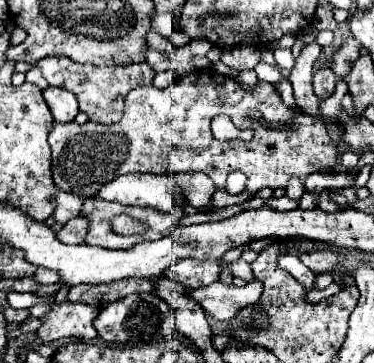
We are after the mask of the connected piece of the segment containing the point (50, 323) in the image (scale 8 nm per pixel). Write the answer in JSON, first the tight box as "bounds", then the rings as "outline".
{"bounds":[38,303,98,343],"outline":[[[60,303],[52,305],[52,311],[42,317],[42,327],[38,335],[44,343],[58,341],[64,337],[76,337],[80,341],[92,341],[96,337],[94,321],[98,317],[98,309],[86,303]]]}

